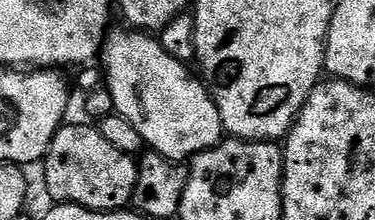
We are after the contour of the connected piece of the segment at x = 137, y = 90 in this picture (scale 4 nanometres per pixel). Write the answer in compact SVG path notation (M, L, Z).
M137 30L126 32L111 31L104 41L100 61L106 67L105 87L110 90L114 111L119 116L128 118L136 131L140 133L143 145L151 152L158 152L164 158L179 162L189 161L200 152L215 148L224 139L224 129L220 110L211 96L209 87L197 75L189 72L183 61L172 58L164 46L153 35Z

